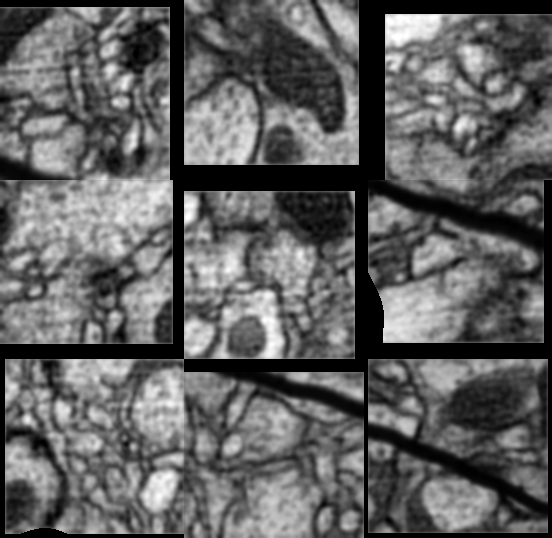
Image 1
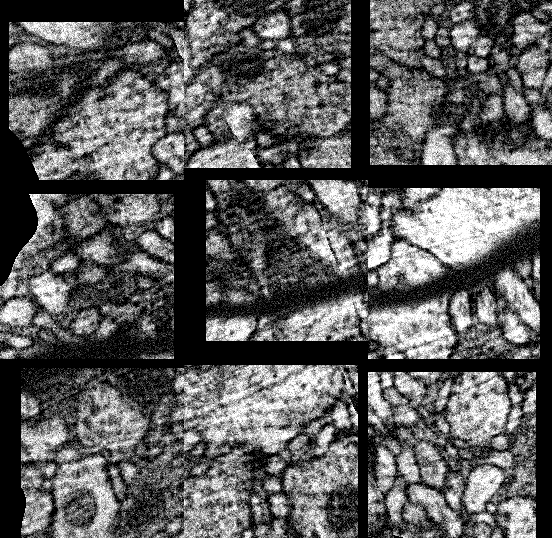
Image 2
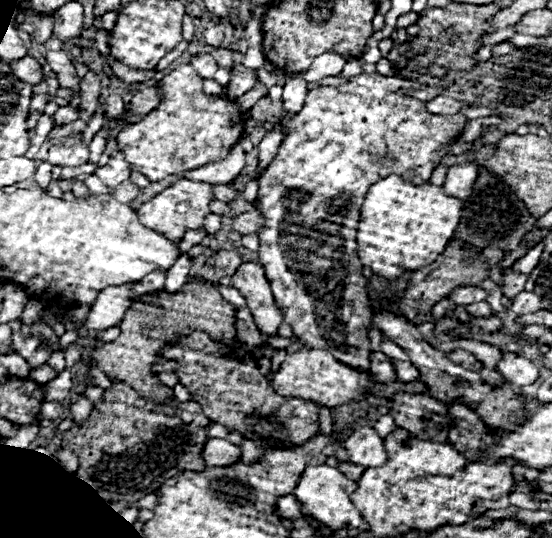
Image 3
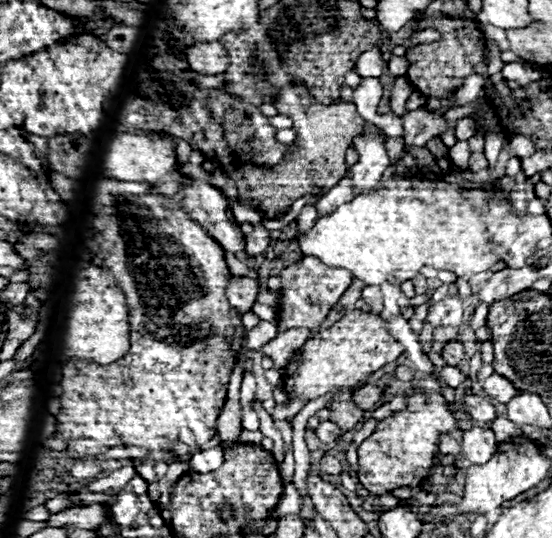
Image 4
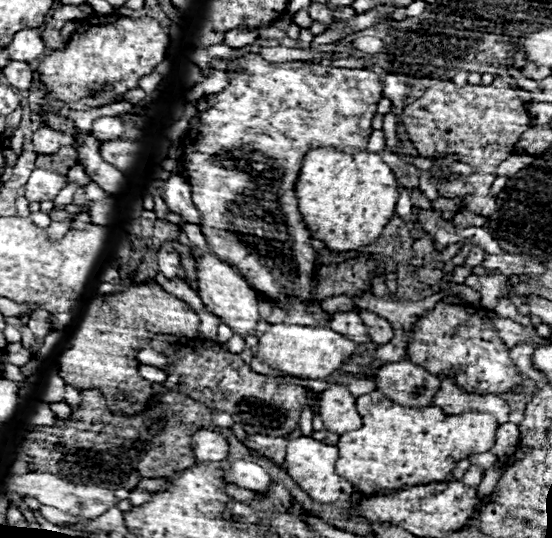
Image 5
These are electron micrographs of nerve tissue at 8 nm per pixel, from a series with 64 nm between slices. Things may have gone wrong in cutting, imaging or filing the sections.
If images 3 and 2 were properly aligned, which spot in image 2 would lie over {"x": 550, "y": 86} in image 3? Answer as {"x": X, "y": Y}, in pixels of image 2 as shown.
{"x": 128, "y": 503}

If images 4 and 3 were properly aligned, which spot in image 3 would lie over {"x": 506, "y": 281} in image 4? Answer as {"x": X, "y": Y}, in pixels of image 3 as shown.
{"x": 0, "y": 176}

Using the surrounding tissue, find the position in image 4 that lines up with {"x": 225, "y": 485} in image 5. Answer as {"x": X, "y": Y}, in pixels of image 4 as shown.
{"x": 180, "y": 16}

